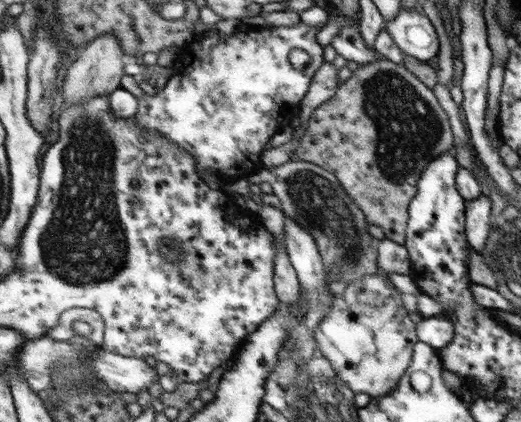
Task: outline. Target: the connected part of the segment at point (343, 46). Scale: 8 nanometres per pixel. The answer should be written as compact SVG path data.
M343 27L339 35L331 41L331 46L337 52L338 56L347 61L353 61L358 64L370 64L377 62L377 51L369 50L360 34L360 29Z

